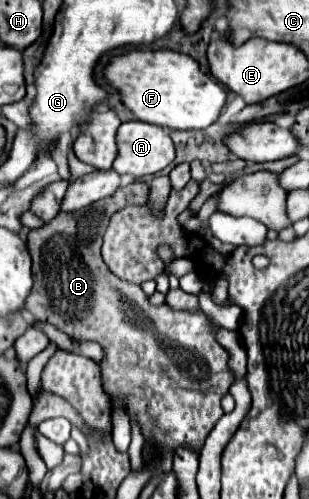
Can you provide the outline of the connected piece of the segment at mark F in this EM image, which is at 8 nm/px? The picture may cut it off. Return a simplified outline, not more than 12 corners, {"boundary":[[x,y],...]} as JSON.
{"boundary":[[174,50],[112,56],[104,80],[136,120],[208,128],[226,90]]}

